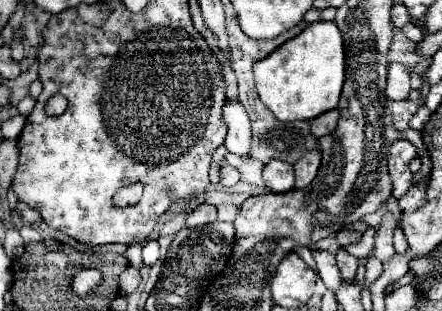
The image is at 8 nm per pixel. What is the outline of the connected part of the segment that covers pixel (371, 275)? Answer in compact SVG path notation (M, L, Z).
M369 255L365 261L365 285L369 287L381 273L383 273L383 263L377 257Z

